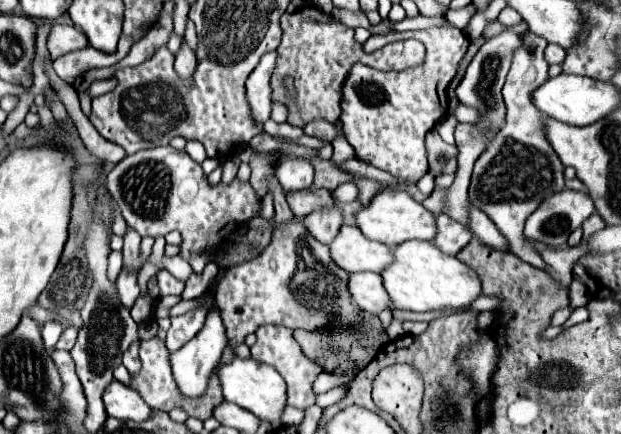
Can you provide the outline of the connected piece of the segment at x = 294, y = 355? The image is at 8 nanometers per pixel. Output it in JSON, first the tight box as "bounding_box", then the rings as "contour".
{"bounding_box":[251,324,323,408],"contour":[[[263,324],[263,326],[259,326],[259,330],[255,334],[257,334],[257,342],[251,346],[251,358],[257,360],[257,362],[273,366],[283,376],[283,380],[287,382],[287,396],[289,396],[287,404],[295,406],[295,408],[309,408],[309,406],[313,406],[315,404],[313,382],[323,372],[323,368],[303,354],[301,346],[293,338],[293,330],[289,330],[285,326]]]}

